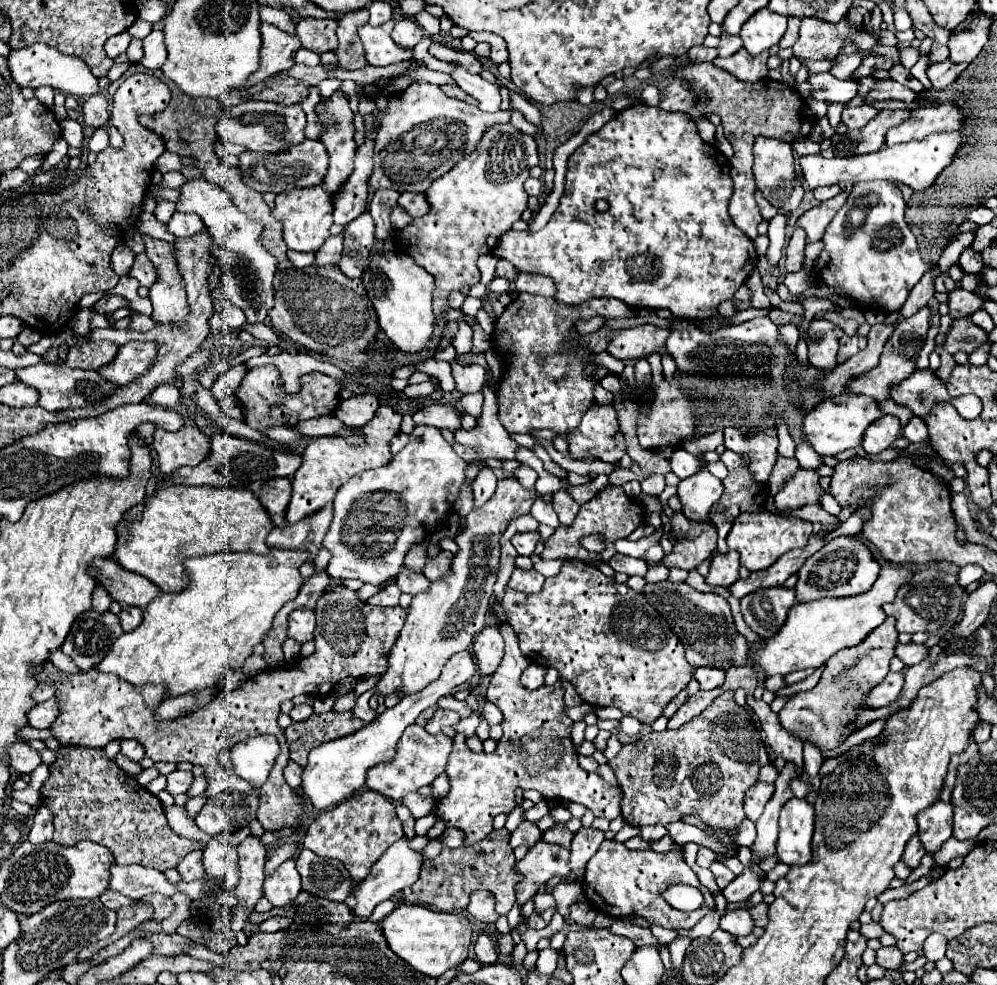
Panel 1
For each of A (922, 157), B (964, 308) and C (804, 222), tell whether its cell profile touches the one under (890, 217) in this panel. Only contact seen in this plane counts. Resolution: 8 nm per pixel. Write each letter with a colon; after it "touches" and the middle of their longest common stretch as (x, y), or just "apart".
A: touches (871, 180)
B: apart
C: touches (834, 216)

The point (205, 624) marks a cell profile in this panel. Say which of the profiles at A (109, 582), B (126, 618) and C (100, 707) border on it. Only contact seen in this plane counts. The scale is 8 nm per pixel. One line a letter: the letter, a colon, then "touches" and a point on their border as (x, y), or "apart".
A: touches (153, 600)
B: touches (138, 625)
C: touches (130, 683)

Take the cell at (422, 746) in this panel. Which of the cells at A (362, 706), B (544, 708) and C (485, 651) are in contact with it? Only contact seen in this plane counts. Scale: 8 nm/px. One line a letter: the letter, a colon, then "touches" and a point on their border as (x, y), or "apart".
A: apart
B: touches (450, 753)
C: apart

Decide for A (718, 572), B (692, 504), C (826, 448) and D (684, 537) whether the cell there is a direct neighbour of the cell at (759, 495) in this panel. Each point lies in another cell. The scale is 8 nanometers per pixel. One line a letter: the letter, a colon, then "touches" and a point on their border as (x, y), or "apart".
A: touches (723, 553)
B: touches (718, 500)
C: apart
D: touches (716, 533)

